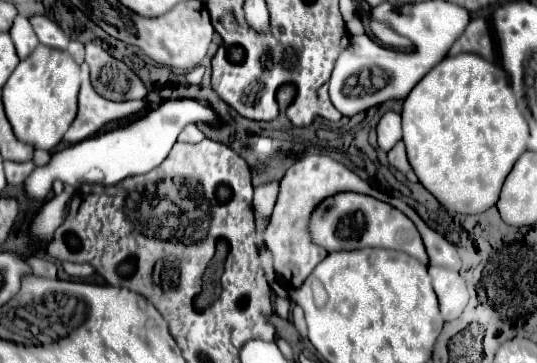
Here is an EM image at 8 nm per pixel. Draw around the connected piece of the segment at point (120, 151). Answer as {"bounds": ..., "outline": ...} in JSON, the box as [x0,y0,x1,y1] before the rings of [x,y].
{"bounds":[25,100,219,200],"outline":[[[167,100],[159,108],[149,110],[147,116],[143,116],[139,120],[133,120],[115,130],[85,138],[73,146],[67,146],[67,148],[55,152],[45,166],[37,166],[27,176],[25,194],[31,200],[45,200],[47,194],[51,192],[51,186],[55,180],[63,180],[75,188],[79,188],[81,184],[113,186],[127,176],[147,174],[149,170],[153,170],[167,158],[179,132],[189,122],[205,122],[205,124],[217,126],[219,118],[211,106],[201,104],[199,100]]]}

